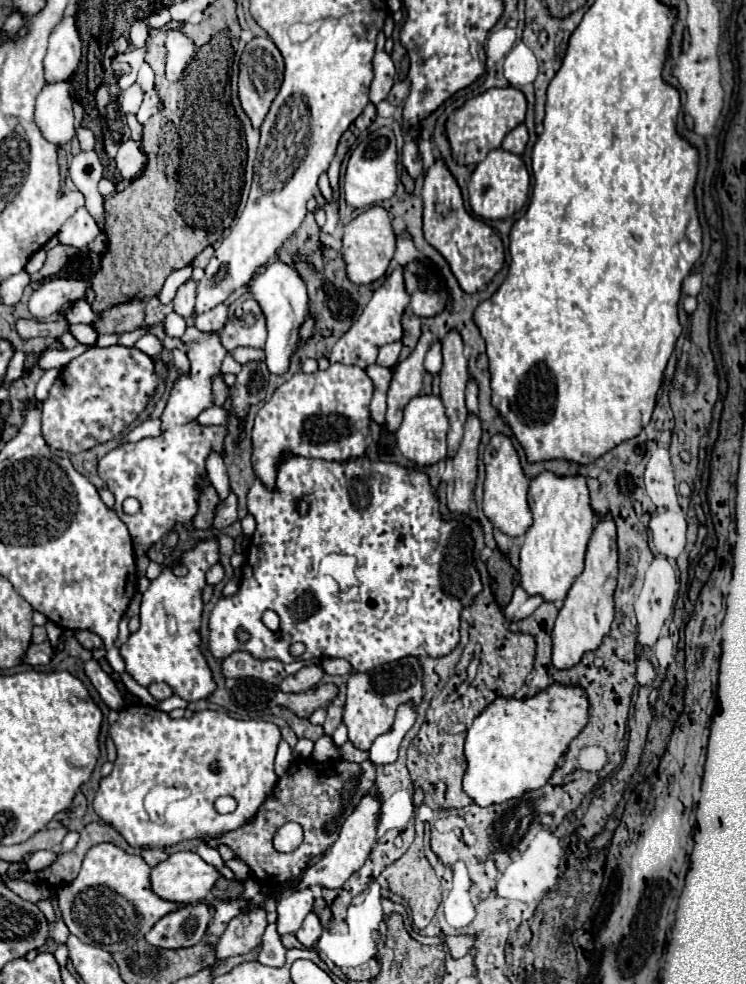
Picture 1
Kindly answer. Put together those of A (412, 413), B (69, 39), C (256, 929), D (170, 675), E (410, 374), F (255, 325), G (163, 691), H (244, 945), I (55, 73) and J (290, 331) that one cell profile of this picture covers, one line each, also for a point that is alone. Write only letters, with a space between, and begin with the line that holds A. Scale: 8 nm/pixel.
A
B I
C H
D
E
F
G
J

